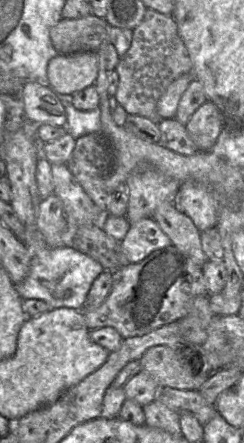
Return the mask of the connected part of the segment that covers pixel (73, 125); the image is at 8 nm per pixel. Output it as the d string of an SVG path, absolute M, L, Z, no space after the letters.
M57 94L67 115L67 131L75 138L101 132L100 108L81 111L72 104L72 94Z

